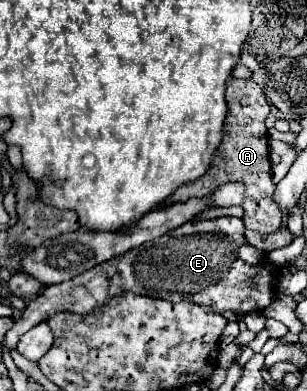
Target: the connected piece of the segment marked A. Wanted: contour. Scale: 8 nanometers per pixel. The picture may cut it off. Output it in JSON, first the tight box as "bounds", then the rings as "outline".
{"bounds":[163,78,281,234],"outline":[[[229,78],[227,80],[227,118],[223,122],[223,142],[217,148],[217,154],[209,166],[209,170],[193,180],[181,184],[165,202],[163,206],[171,206],[177,202],[187,202],[189,198],[205,198],[211,192],[215,192],[219,186],[227,182],[241,182],[245,184],[245,202],[241,204],[243,208],[243,224],[247,229],[261,232],[261,234],[273,234],[277,228],[281,228],[281,210],[277,208],[273,200],[273,190],[275,184],[271,180],[271,162],[269,162],[269,144],[267,144],[267,128],[265,128],[265,118],[269,114],[269,102],[261,88],[253,84],[251,80],[237,80]]]}

